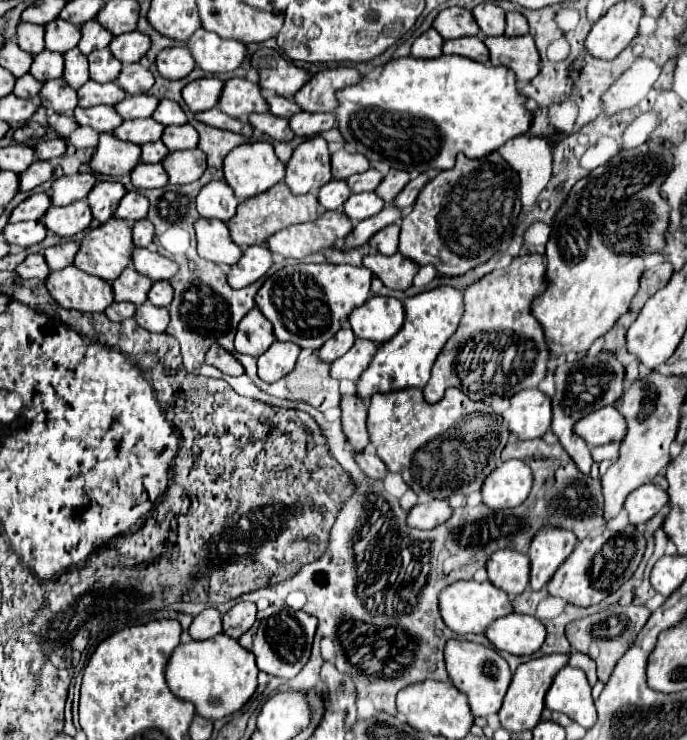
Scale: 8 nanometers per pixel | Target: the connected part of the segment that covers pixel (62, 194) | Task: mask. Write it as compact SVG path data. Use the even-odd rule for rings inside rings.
M76 172L72 176L60 176L52 182L50 200L54 206L68 206L76 200L84 200L94 184L96 178L92 174Z

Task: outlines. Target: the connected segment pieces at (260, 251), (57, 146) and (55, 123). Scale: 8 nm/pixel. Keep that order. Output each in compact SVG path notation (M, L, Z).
M264 244L262 246L250 246L244 250L238 264L230 266L230 272L226 276L228 284L234 288L250 286L258 278L262 278L270 266L272 266L272 258L270 258L268 246L264 246Z
M54 138L54 140L44 140L44 142L36 144L34 152L36 152L38 160L52 160L52 158L62 156L66 152L66 146L64 146L64 140Z
M52 114L52 116L48 116L48 126L52 128L52 130L56 130L60 136L68 136L78 124L76 124L76 120L74 118L66 118L64 114L60 116L60 114Z

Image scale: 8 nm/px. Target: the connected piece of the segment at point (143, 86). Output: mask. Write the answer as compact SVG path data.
M126 64L122 68L122 74L118 76L118 86L126 90L126 94L144 94L152 88L154 76L150 70L146 70L142 64Z

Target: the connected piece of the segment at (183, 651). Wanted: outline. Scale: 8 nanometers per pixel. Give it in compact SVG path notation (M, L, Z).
M218 634L208 640L190 640L188 644L180 644L166 664L166 684L186 702L196 706L196 714L210 720L222 720L226 716L236 714L254 694L258 682L258 668L254 662L254 654L238 644L238 640Z

